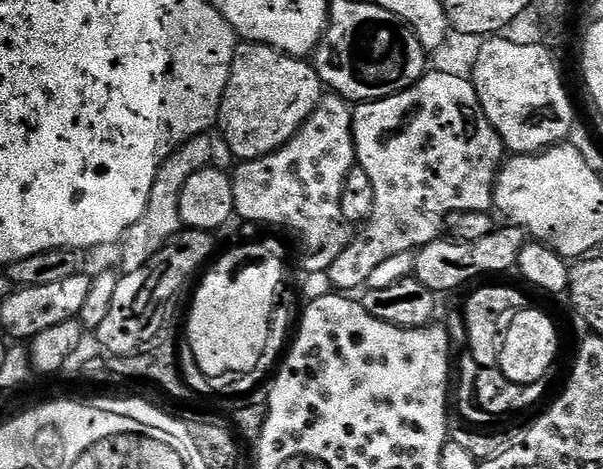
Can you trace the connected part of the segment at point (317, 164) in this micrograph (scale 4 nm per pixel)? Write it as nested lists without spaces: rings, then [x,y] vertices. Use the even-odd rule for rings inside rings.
[[[335,95],[321,96],[316,110],[306,119],[306,123],[287,141],[277,153],[259,157],[253,161],[241,161],[231,174],[234,187],[235,216],[244,221],[257,221],[260,225],[281,225],[284,229],[293,229],[304,244],[304,254],[300,265],[305,274],[327,273],[330,263],[346,251],[354,233],[348,220],[342,215],[342,187],[346,175],[356,165],[356,148],[352,134],[353,106],[343,97]]]

